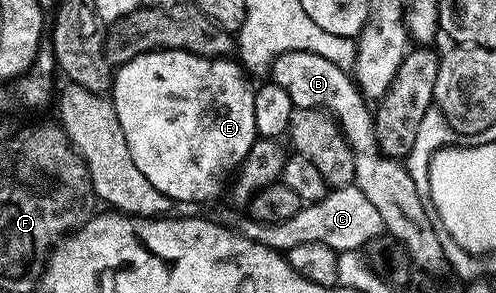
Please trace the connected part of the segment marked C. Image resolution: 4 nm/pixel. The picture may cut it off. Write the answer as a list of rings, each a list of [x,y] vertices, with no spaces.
[[[354,184],[332,189],[319,202],[306,203],[295,216],[289,216],[289,220],[281,220],[281,224],[265,224],[240,216],[233,222],[233,226],[238,233],[247,237],[248,242],[260,242],[269,249],[280,252],[293,248],[293,244],[310,242],[320,242],[336,252],[362,251],[369,240],[384,233],[381,212],[373,208],[373,204],[365,197],[365,192],[361,192]]]

